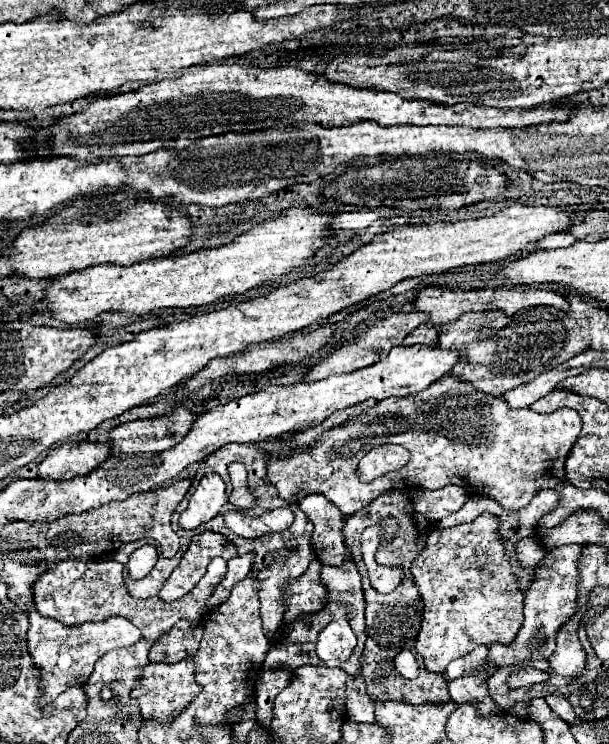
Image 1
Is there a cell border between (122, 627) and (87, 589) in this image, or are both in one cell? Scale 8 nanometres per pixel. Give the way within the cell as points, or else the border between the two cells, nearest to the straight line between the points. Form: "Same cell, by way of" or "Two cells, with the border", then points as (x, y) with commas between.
Two cells, with the border (34, 608), (42, 616), (53, 618), (68, 626), (83, 624), (84, 622), (99, 622), (121, 616), (128, 618), (136, 628), (139, 628), (143, 637)

